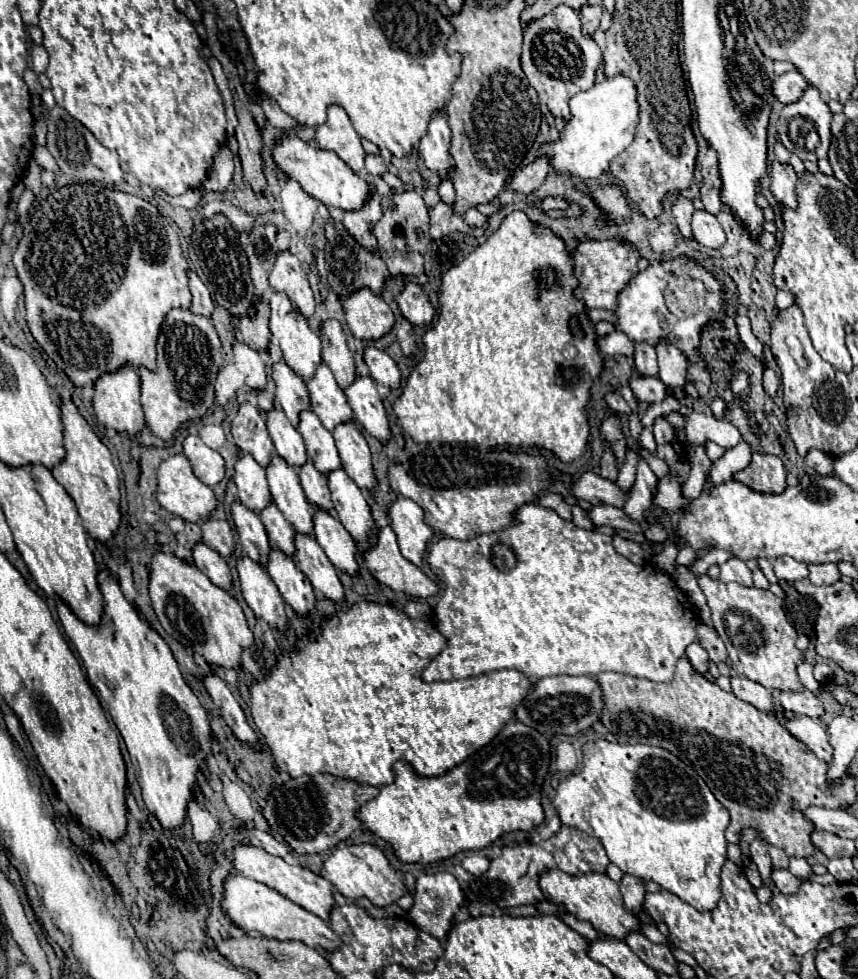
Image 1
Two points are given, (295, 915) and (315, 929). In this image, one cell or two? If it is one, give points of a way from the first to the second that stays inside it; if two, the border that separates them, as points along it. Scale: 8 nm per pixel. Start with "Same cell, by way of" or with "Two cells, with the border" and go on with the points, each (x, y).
Same cell, by way of (309, 918)

